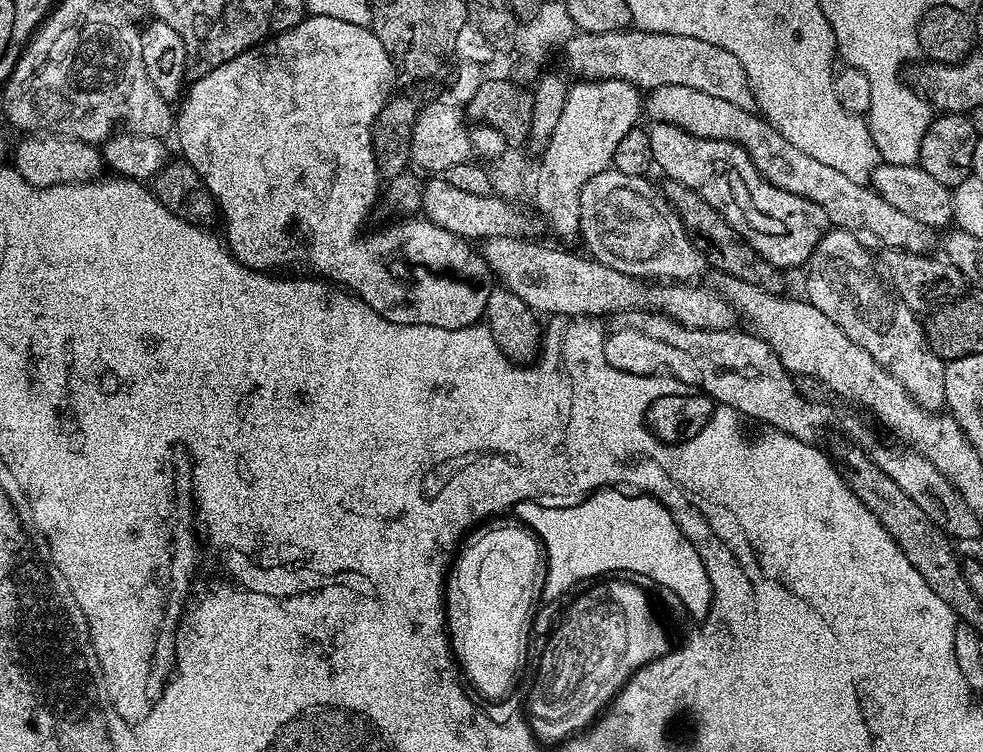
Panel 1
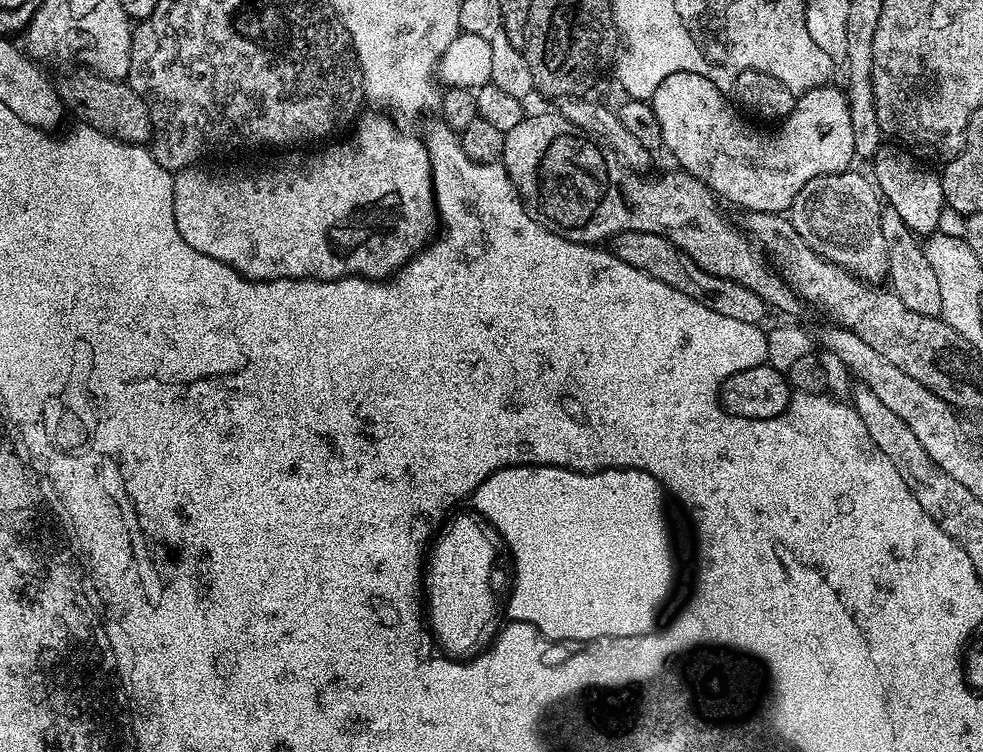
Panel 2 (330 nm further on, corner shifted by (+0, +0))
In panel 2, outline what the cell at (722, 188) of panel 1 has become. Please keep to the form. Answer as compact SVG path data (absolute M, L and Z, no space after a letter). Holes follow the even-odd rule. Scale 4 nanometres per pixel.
M676 72L670 75L662 82L662 86L658 86L658 90L654 90L650 103L654 114L658 114L658 123L662 125L664 148L672 151L673 158L680 163L677 165L683 171L701 180L717 197L737 204L740 210L784 214L791 209L798 190L802 190L808 180L813 180L815 176L847 172L853 167L856 151L848 98L841 89L839 92L832 87L815 87L803 93L791 114L779 121L777 128L780 129L772 133L751 128L743 115L732 116L734 104L725 89L714 86L714 82L702 74Z

